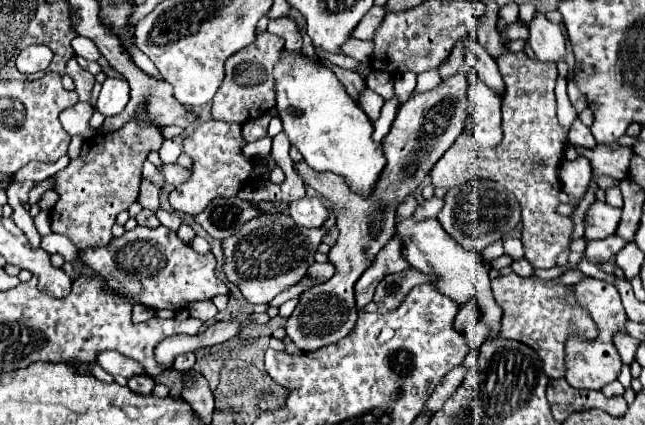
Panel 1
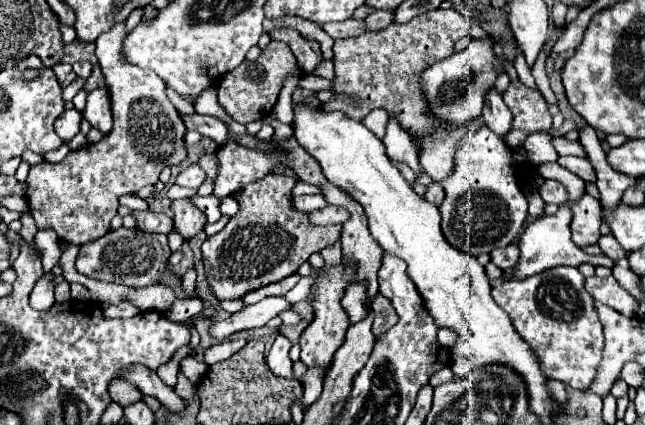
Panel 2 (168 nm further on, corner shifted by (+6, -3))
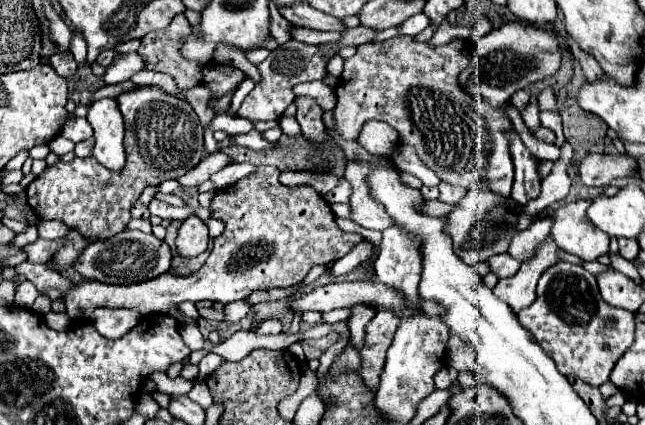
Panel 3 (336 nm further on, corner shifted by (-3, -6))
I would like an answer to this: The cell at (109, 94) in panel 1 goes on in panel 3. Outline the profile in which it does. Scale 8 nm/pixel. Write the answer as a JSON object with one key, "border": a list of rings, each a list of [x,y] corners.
{"border":[[[114,98],[98,100],[88,110],[88,122],[94,128],[92,156],[108,170],[122,170],[124,152],[124,118]]]}

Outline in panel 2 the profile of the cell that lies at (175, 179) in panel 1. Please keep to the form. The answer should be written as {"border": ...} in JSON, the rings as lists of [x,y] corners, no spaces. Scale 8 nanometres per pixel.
{"border":[[[189,165],[189,167],[183,169],[183,171],[177,175],[177,179],[175,179],[177,185],[181,185],[181,187],[191,187],[191,189],[197,189],[203,181],[205,181],[205,173],[203,173],[197,165]]]}

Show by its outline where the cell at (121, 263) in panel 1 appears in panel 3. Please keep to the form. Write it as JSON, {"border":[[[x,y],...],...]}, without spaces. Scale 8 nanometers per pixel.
{"border":[[[124,230],[108,242],[92,242],[88,244],[80,256],[74,260],[72,268],[80,272],[88,280],[98,280],[104,284],[136,284],[152,280],[170,270],[172,250],[166,242],[158,240],[154,234],[144,234],[138,230]]]}

